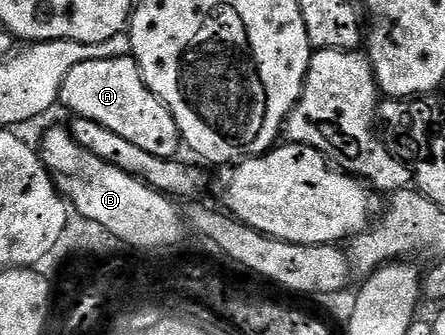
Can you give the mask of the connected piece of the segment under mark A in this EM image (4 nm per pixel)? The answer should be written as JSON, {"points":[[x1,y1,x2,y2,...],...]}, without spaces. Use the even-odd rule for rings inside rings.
{"points":[[134,57,117,59,97,59,89,63,77,63,69,71,65,83,61,83,59,105,75,113,76,118,96,121,101,127,109,127,121,139,129,139,136,147,141,147,158,157,174,158,181,149,179,128,167,105,143,81,139,64]]}

